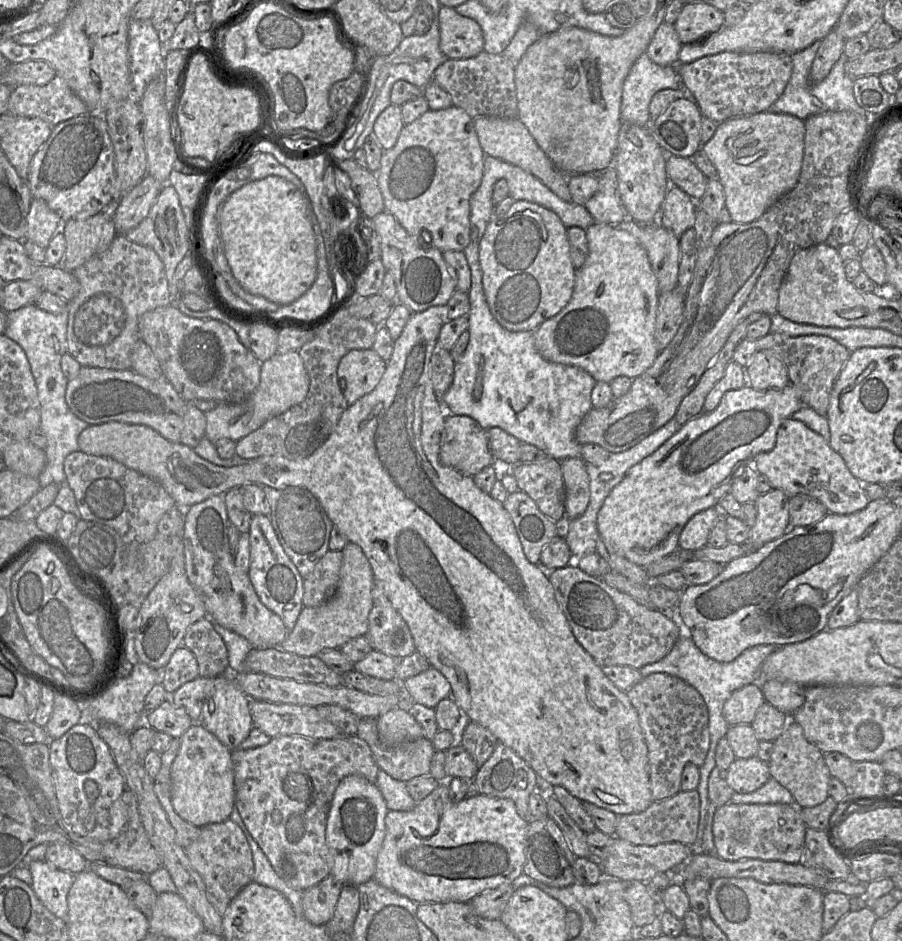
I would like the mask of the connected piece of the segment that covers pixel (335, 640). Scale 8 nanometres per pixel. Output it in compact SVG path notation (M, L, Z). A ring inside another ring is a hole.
M348 542L342 550L340 579L334 596L316 607L303 607L294 628L279 649L299 656L312 657L324 650L340 649L350 640L363 636L368 630L372 608L372 588L375 582L371 566L362 549Z

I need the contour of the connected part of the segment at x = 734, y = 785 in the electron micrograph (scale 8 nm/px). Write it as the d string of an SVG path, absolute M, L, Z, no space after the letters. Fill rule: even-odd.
M756 756L736 758L725 772L726 782L738 794L756 791L770 778L768 763Z

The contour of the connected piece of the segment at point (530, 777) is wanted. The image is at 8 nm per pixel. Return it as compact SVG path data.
M497 743L490 757L478 769L473 782L480 794L512 800L518 815L528 822L531 820L528 811L528 798L531 793L536 791L537 775L511 748Z

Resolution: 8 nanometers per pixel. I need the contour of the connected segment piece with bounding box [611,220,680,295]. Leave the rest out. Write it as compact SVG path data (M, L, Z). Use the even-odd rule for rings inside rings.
M633 220L611 226L629 232L646 250L657 278L659 295L677 288L680 242L676 235L658 224L642 229Z

